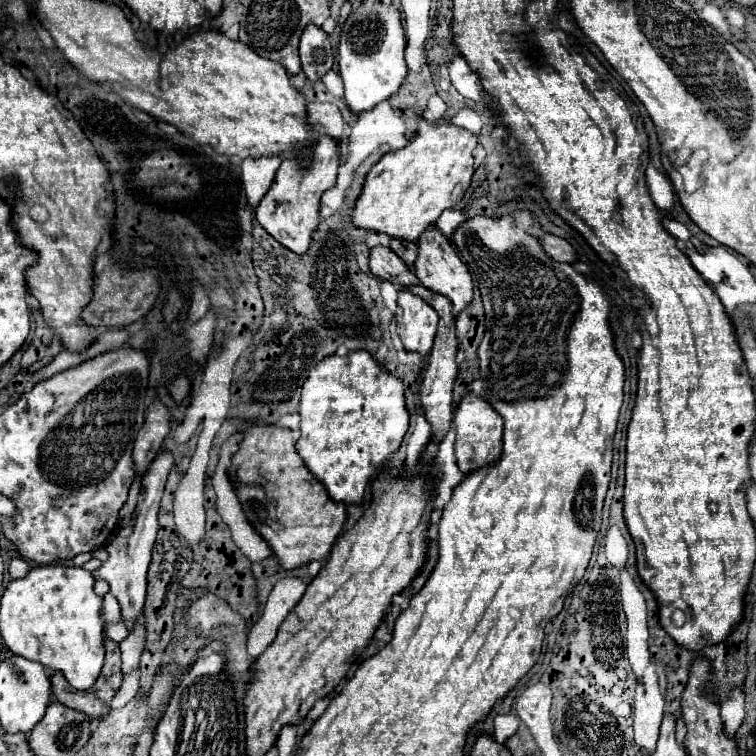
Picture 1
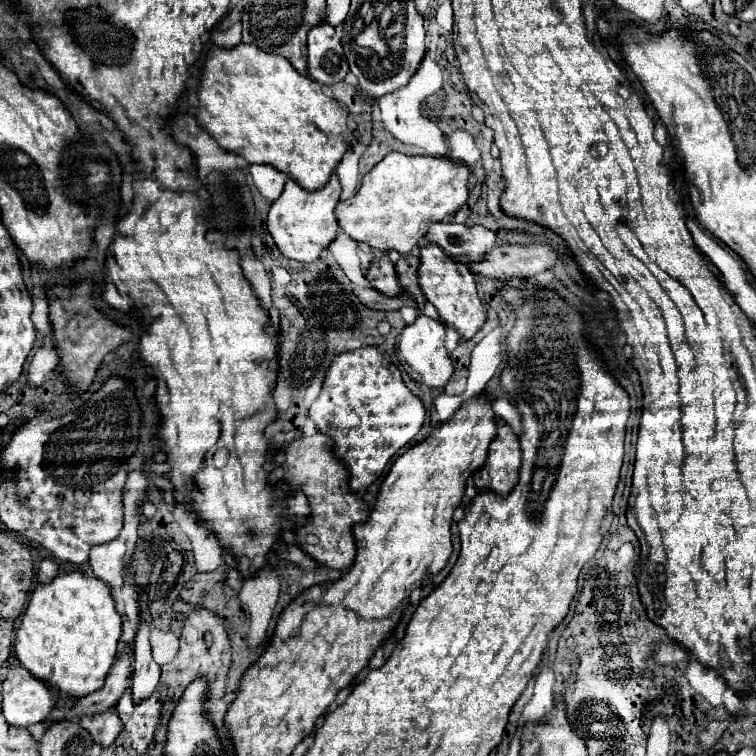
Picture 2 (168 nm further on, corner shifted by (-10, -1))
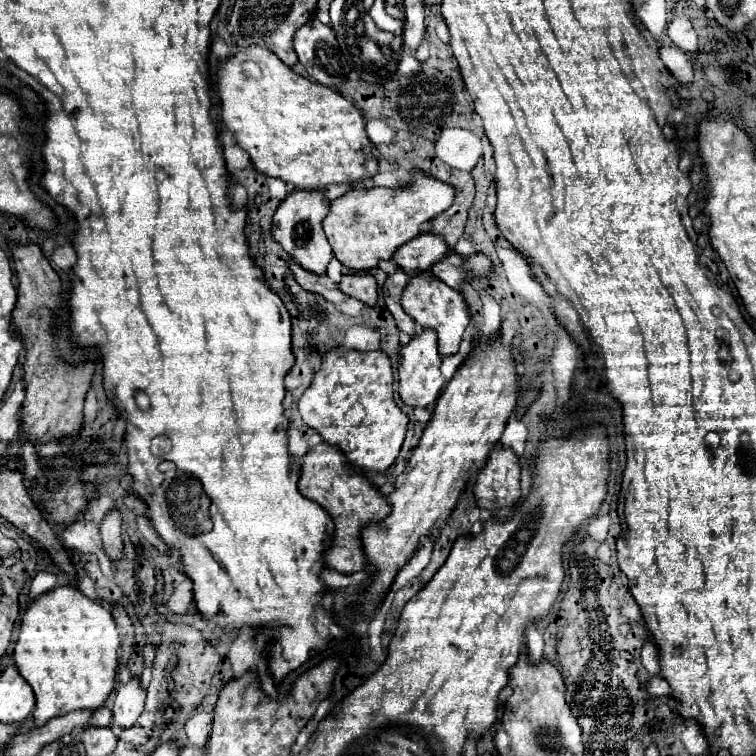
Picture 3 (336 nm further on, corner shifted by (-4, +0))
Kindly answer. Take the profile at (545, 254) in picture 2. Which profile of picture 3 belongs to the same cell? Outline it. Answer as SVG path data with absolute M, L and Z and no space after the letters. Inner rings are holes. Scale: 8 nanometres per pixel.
M448 251L436 265L430 267L430 275L444 281L452 289L460 289L468 277L484 277L490 271L490 259L484 255L460 257Z

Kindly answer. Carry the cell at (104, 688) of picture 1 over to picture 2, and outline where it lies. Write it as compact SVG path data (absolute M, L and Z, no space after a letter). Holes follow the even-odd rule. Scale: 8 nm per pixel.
M116 706L108 708L106 712L94 714L94 716L82 716L78 720L78 724L82 724L92 734L94 742L98 742L102 746L110 746L122 730L122 720L118 716Z

